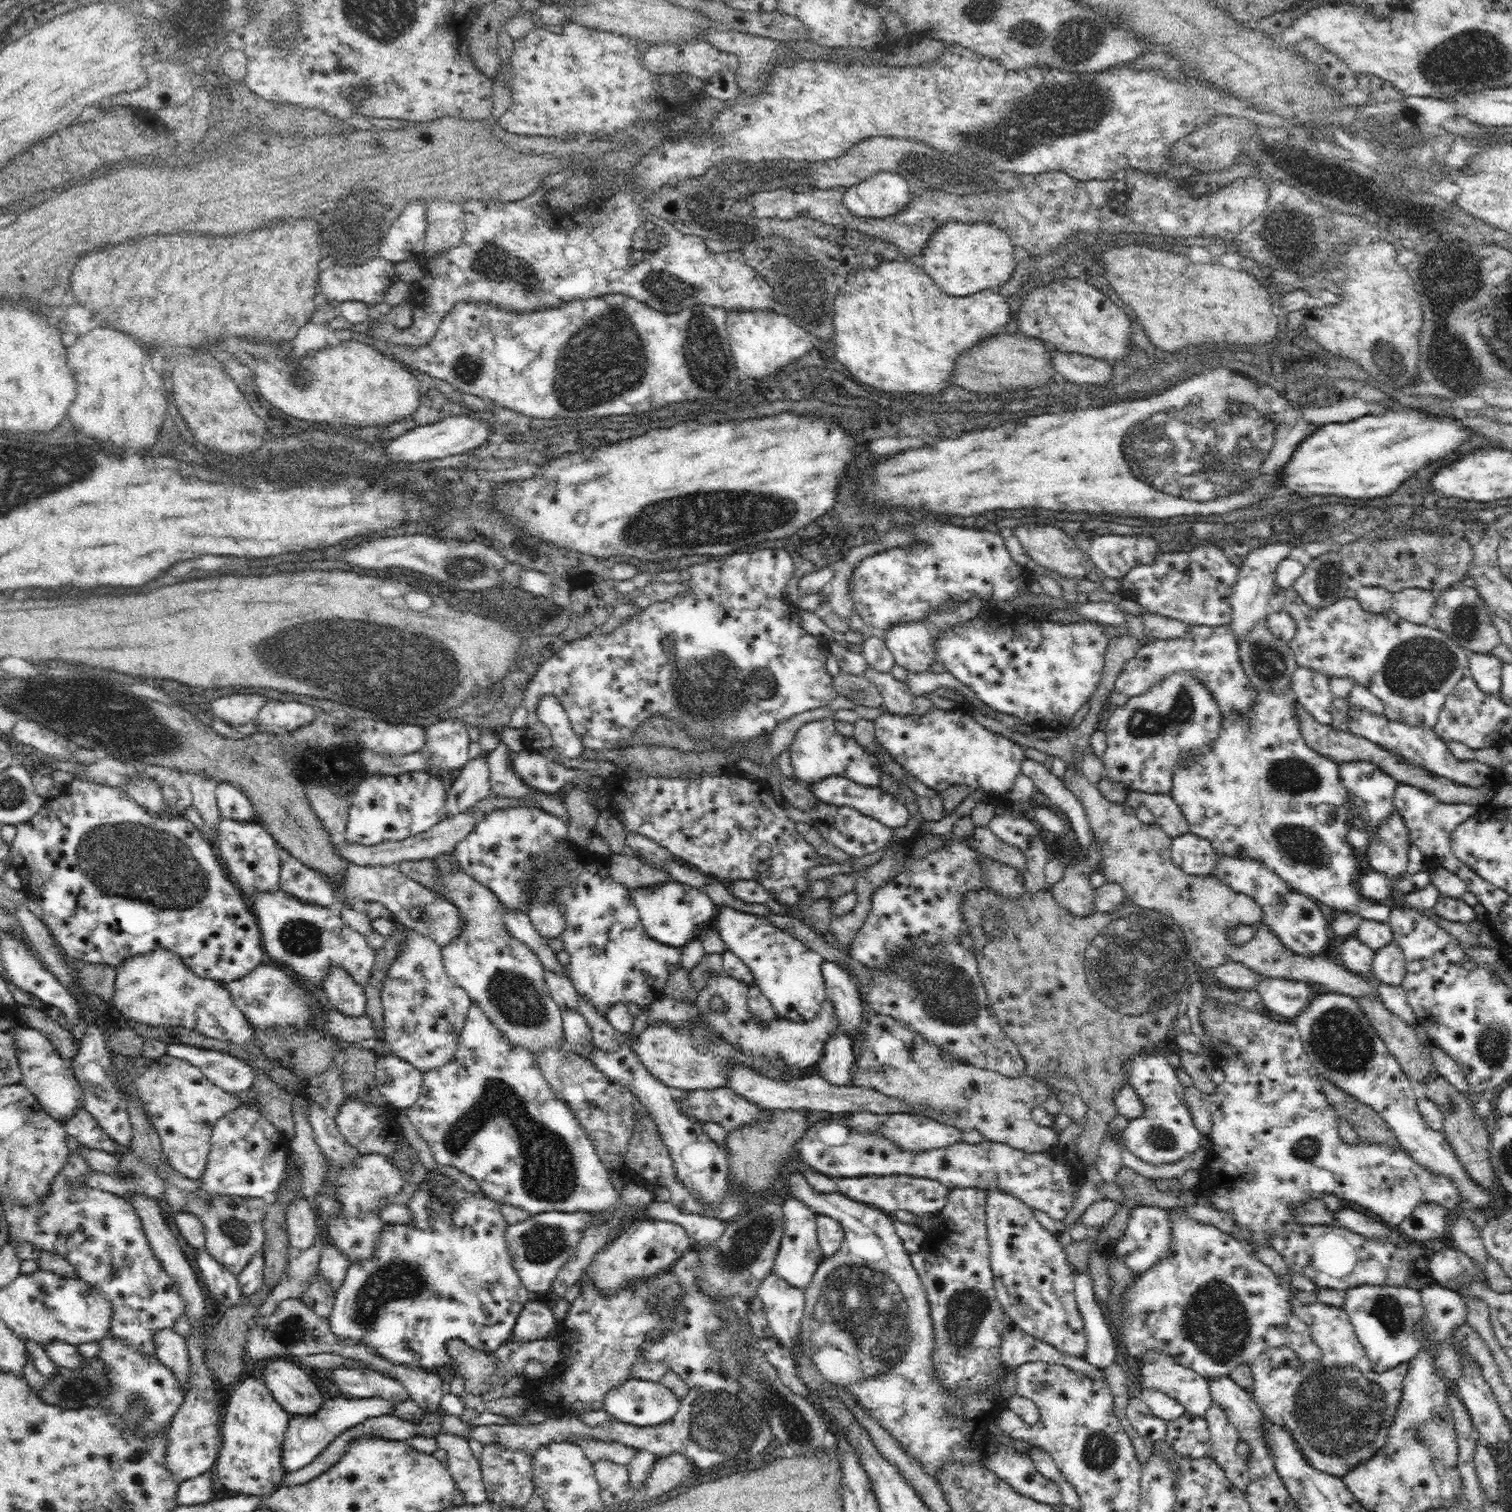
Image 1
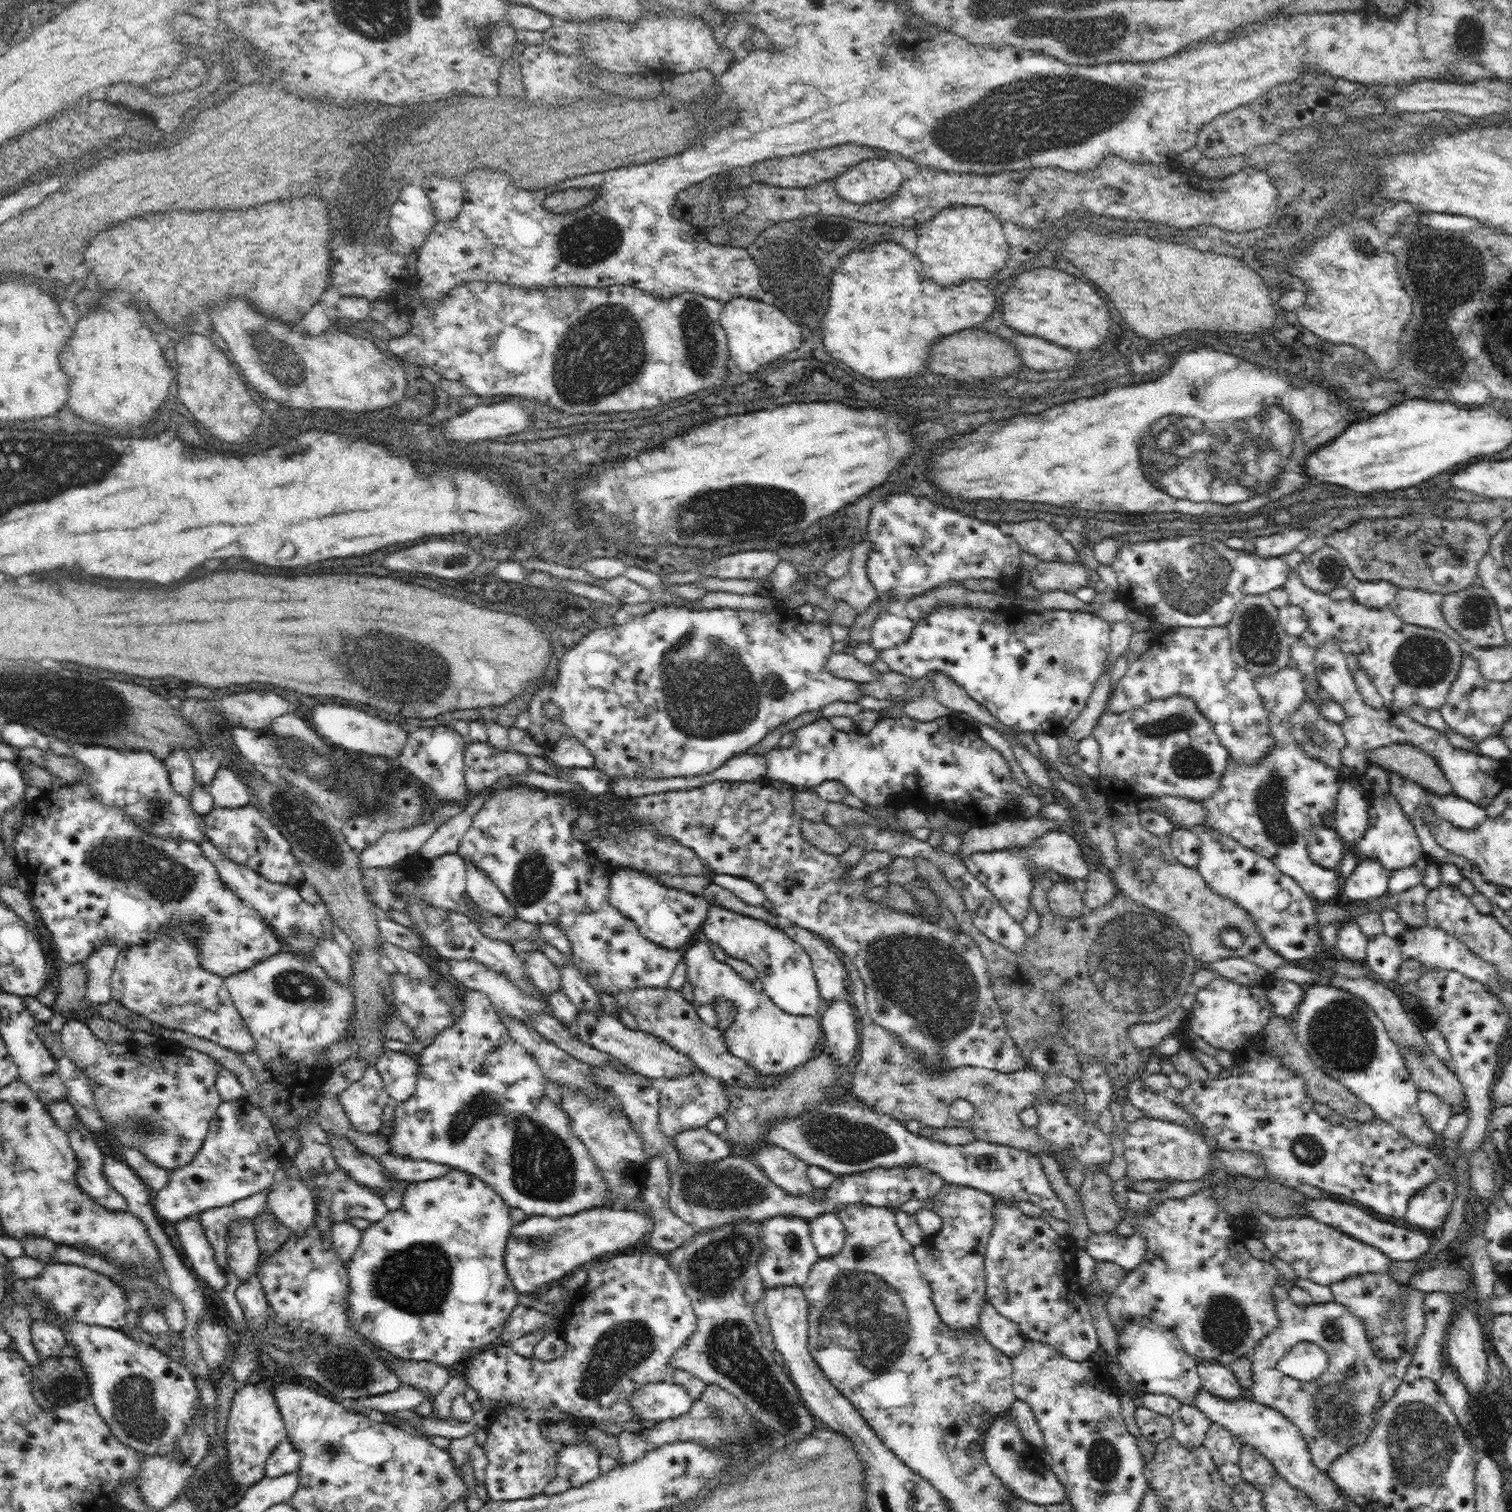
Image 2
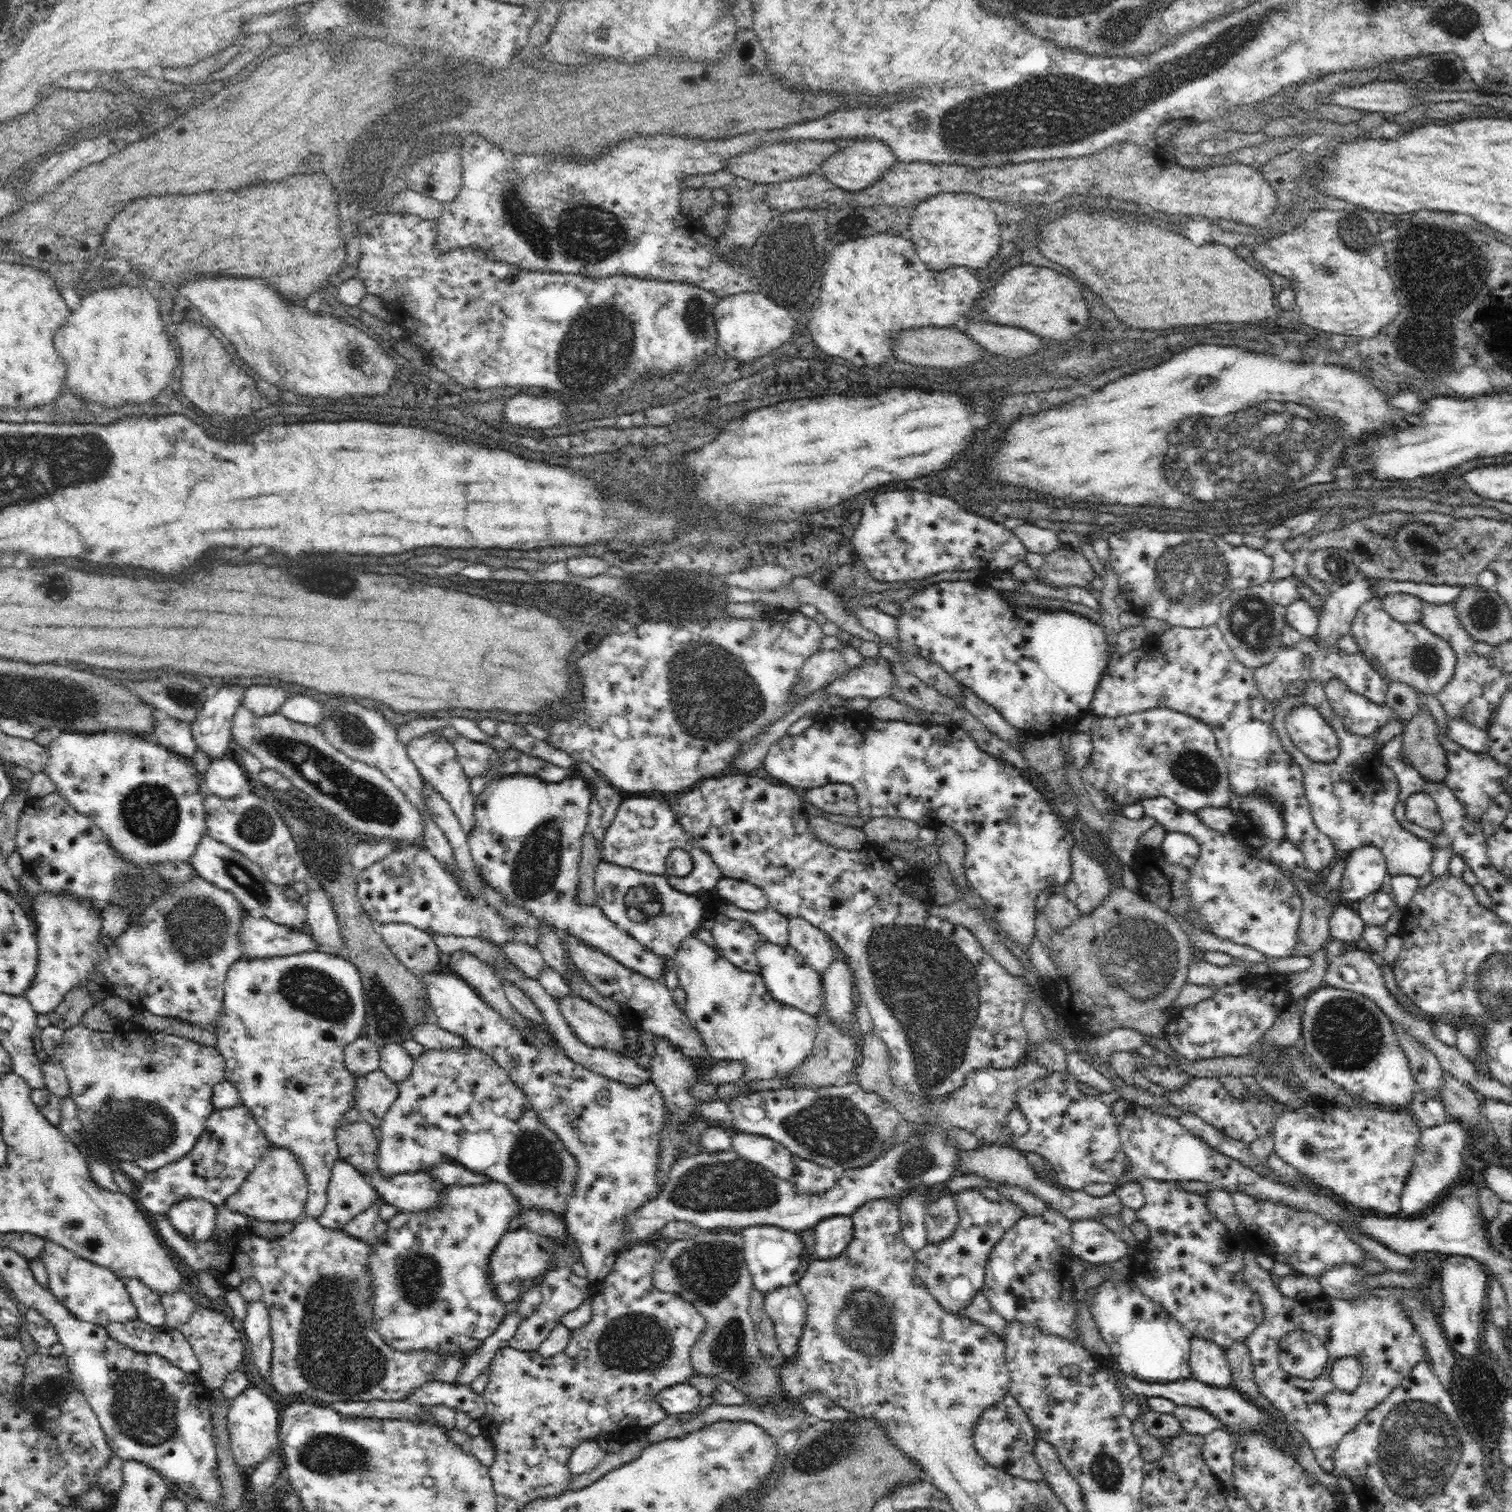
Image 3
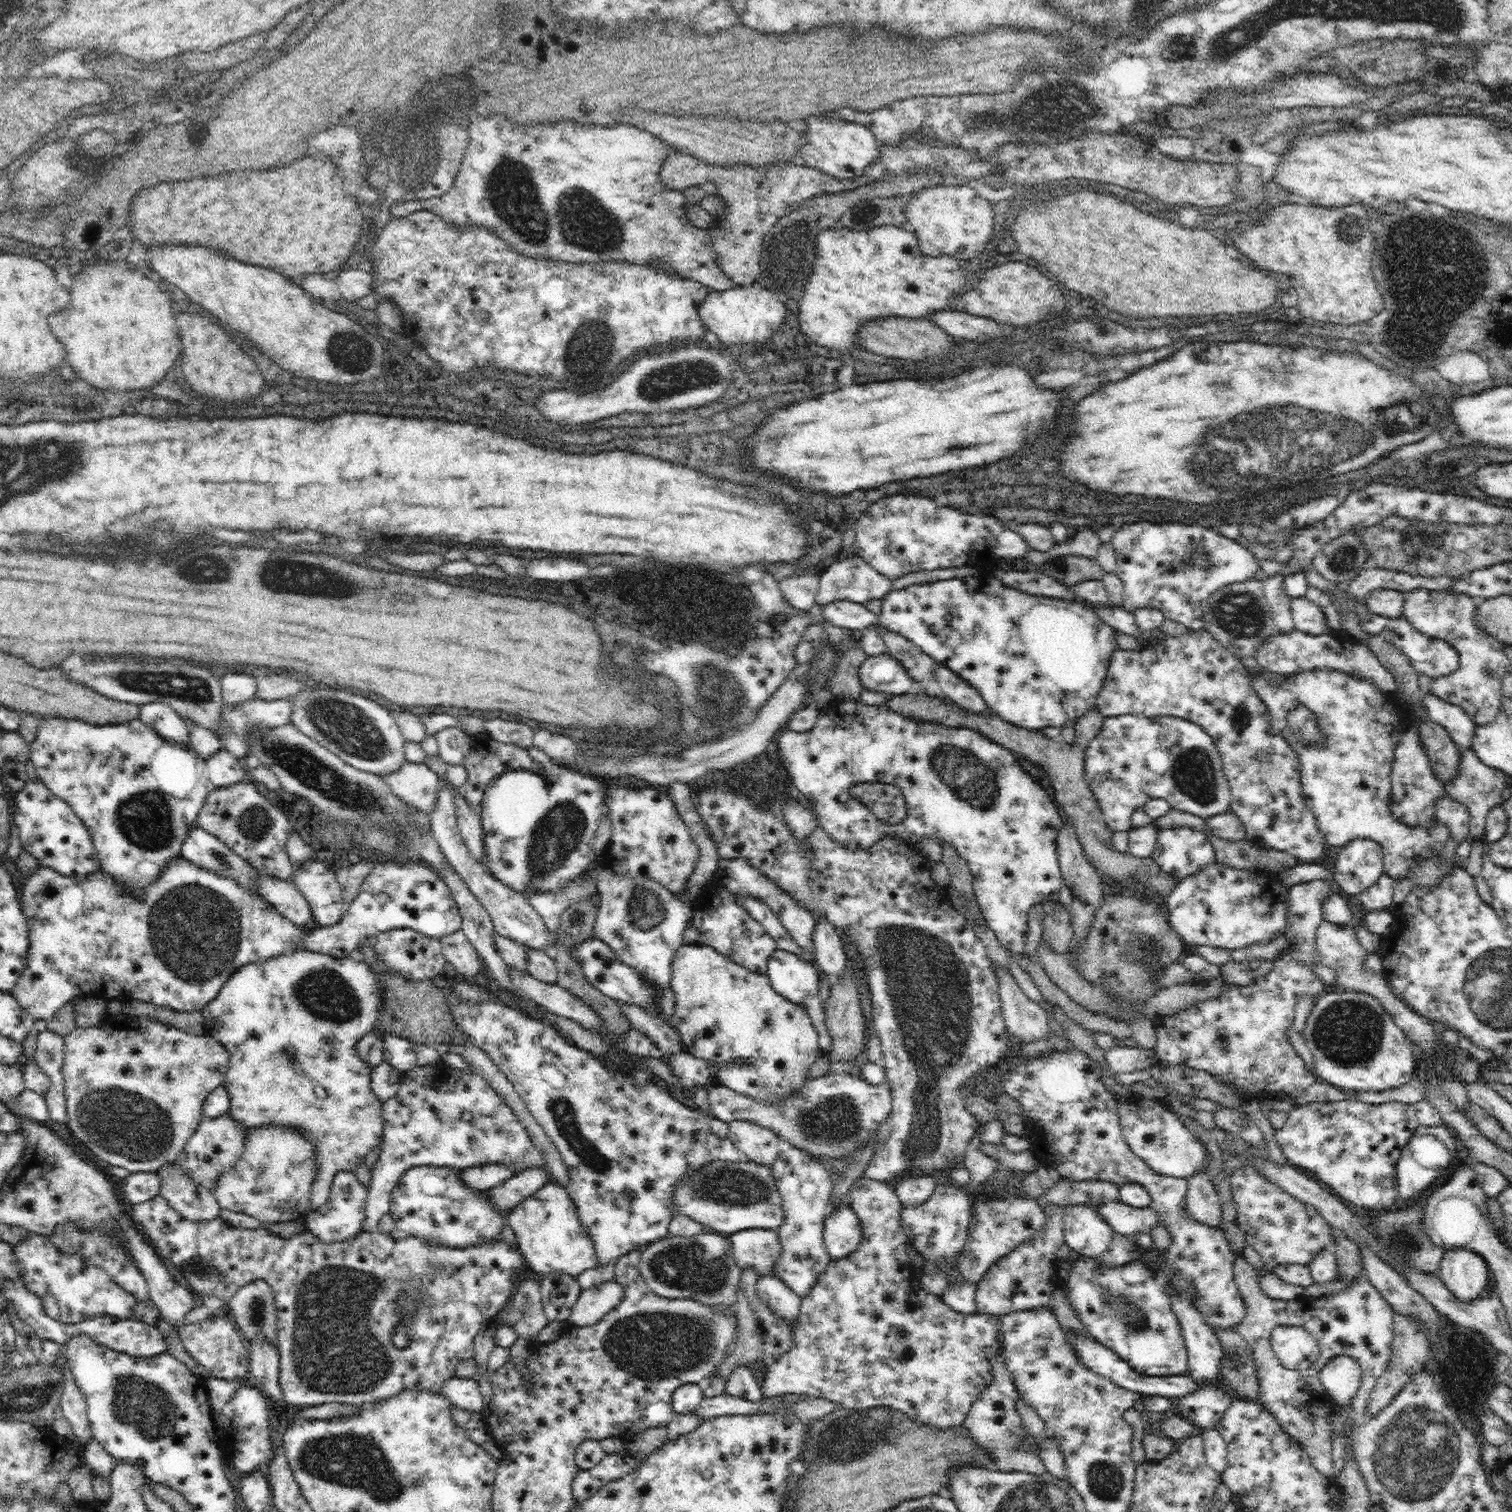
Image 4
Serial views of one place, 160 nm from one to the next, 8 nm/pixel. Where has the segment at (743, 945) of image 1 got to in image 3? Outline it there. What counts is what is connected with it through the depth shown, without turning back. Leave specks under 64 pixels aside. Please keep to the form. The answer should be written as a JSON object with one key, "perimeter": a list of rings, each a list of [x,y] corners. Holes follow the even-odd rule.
{"perimeter":[[[762,938],[754,950],[754,955],[758,959],[764,983],[775,1000],[811,1016],[818,1016],[822,1012],[825,997],[820,975],[804,960],[799,952],[787,944],[784,946],[772,944]]]}

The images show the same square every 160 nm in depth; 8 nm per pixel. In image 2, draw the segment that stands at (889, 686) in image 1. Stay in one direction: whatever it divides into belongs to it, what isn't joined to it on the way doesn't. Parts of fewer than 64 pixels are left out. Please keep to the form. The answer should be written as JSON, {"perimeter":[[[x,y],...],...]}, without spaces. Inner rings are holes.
{"perimeter":[[[851,651],[833,652],[826,662],[826,671],[841,679],[860,682],[872,682],[882,675],[872,667],[855,659]]]}

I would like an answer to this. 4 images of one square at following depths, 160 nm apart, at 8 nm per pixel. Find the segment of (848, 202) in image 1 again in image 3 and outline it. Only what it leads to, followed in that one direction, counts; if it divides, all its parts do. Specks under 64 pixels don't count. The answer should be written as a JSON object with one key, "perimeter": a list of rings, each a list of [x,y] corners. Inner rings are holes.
{"perimeter":[[[862,137],[859,139],[844,140],[842,148],[838,149],[832,156],[820,164],[819,173],[824,175],[836,186],[861,194],[867,186],[873,185],[875,180],[884,178],[883,174],[897,163],[892,149],[876,137]]]}

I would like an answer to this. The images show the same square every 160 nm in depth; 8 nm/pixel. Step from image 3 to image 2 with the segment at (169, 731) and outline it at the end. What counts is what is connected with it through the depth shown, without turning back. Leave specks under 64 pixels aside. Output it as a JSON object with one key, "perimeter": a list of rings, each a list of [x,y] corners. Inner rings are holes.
{"perimeter":[[[186,749],[171,750],[170,754],[163,760],[168,777],[172,783],[172,791],[180,795],[191,796],[194,784],[194,765],[192,765],[191,753]]]}

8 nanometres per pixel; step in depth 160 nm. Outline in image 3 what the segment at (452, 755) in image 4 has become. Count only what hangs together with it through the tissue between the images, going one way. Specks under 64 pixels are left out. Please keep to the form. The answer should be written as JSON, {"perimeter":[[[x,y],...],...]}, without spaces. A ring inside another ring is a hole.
{"perimeter":[[[458,735],[452,739],[456,753],[456,760],[464,769],[466,776],[470,779],[474,776],[484,776],[494,763],[497,763],[497,754],[489,744],[485,742],[474,742]]]}

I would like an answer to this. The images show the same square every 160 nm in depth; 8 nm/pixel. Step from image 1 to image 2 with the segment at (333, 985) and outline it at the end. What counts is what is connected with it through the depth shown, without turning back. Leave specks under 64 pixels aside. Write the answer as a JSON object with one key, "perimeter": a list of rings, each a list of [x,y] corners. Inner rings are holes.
{"perimeter":[[[322,938],[310,956],[326,971],[326,974],[345,988],[352,987],[352,960],[332,938]]]}

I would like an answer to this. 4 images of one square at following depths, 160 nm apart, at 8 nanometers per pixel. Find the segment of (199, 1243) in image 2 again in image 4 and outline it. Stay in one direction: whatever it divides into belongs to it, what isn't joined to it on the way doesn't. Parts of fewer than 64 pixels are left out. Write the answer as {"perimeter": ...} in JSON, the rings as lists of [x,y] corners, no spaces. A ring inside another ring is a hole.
{"perimeter":[[[166,1163],[157,1170],[161,1178],[159,1195],[182,1217],[190,1221],[217,1219],[220,1205],[212,1191],[188,1179],[180,1163]]]}

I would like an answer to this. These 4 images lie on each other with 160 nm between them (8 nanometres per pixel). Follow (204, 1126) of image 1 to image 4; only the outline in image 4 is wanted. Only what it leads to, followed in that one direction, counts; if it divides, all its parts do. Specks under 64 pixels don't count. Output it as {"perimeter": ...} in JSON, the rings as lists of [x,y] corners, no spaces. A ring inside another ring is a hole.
{"perimeter":[[[122,1014],[122,1018],[116,1016],[116,1020],[112,1020],[110,1024],[101,1025],[90,1028],[77,1027],[65,1036],[63,1079],[68,1110],[66,1124],[74,1136],[88,1146],[100,1160],[106,1160],[108,1164],[116,1164],[130,1173],[157,1172],[163,1164],[174,1163],[176,1158],[182,1155],[188,1139],[198,1130],[203,1120],[202,1105],[206,1097],[223,1084],[224,1073],[229,1067],[229,1053],[219,1040],[214,1039],[210,1034],[192,1035],[174,1026],[152,1020],[148,1016],[132,1018],[128,1014]]]}

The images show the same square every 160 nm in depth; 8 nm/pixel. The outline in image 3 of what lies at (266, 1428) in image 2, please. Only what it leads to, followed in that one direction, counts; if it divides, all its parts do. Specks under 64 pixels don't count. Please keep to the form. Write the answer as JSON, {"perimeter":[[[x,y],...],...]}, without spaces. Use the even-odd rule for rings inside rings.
{"perimeter":[[[248,1387],[232,1402],[227,1414],[227,1429],[231,1440],[231,1451],[241,1469],[256,1467],[260,1462],[270,1459],[280,1449],[278,1410],[274,1402],[260,1388]]]}

